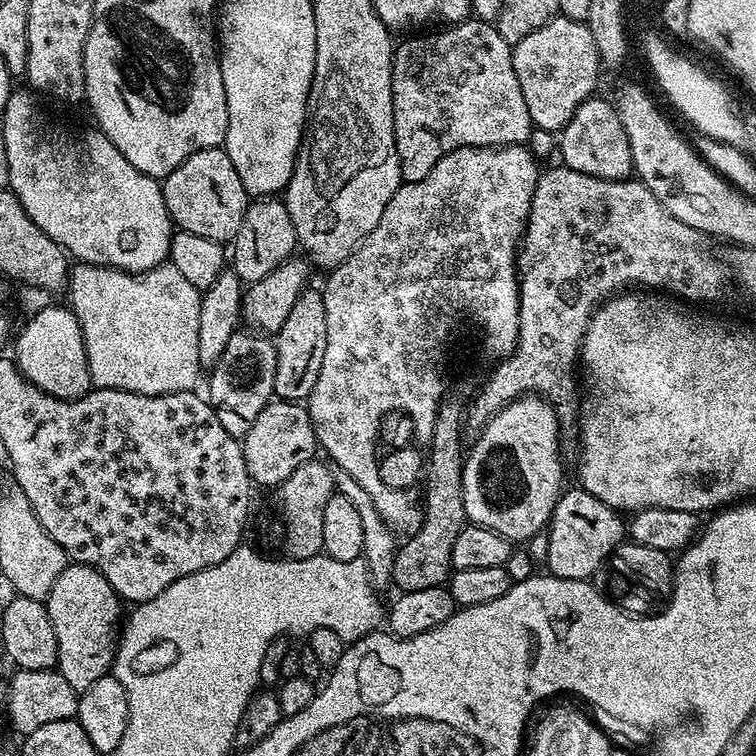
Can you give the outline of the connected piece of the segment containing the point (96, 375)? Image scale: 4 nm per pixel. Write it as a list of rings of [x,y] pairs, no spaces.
[[[170,262],[159,264],[157,268],[151,268],[149,272],[120,272],[116,268],[102,268],[98,264],[81,264],[77,263],[71,269],[66,293],[72,301],[70,307],[80,321],[80,333],[84,339],[84,349],[88,359],[88,369],[92,379],[93,389],[113,388],[114,390],[126,390],[134,394],[146,394],[147,396],[161,396],[162,394],[174,394],[175,392],[191,392],[197,386],[196,379],[202,376],[200,359],[198,358],[198,314],[200,313],[201,289],[190,286],[186,278],[179,272],[178,266]]]

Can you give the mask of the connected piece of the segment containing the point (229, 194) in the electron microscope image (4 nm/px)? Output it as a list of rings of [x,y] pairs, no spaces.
[[[223,147],[207,148],[190,154],[190,158],[182,162],[182,166],[163,177],[162,187],[166,210],[179,231],[221,242],[236,239],[238,226],[242,226],[250,197],[242,186],[242,178],[238,178],[238,170],[234,170],[234,162],[230,162]]]

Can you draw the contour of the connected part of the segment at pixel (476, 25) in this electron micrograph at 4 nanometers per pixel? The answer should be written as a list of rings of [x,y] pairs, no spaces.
[[[469,18],[443,29],[445,32],[436,32],[433,36],[416,36],[413,40],[404,40],[395,45],[392,54],[392,113],[394,114],[394,138],[396,149],[400,159],[400,178],[405,184],[418,182],[434,170],[437,162],[446,154],[450,154],[459,148],[505,148],[511,144],[529,143],[534,125],[530,118],[530,110],[526,110],[526,98],[522,98],[522,86],[518,86],[518,74],[514,74],[514,62],[512,61],[513,45],[498,34],[495,23],[486,20]]]

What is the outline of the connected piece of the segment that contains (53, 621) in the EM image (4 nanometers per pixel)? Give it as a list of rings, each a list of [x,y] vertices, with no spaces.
[[[68,562],[62,574],[52,580],[46,603],[50,626],[54,626],[54,638],[58,642],[55,671],[60,672],[72,689],[81,694],[98,679],[109,675],[113,667],[122,601],[98,570]]]

